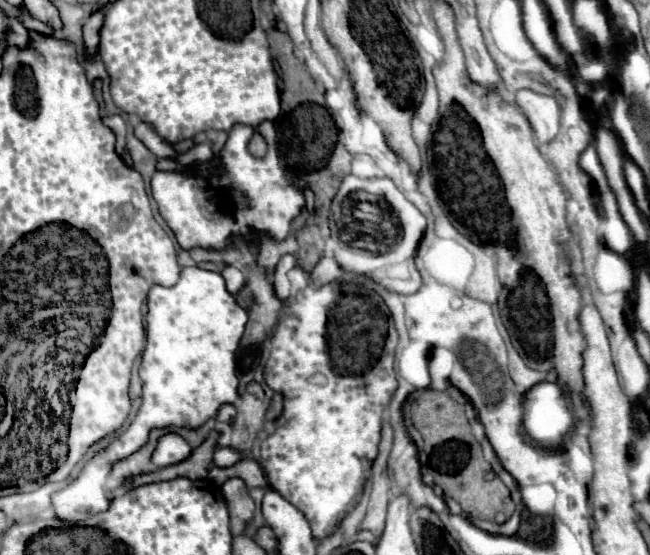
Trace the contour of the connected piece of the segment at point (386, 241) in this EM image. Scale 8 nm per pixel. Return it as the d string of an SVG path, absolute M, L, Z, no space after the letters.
M346 176L342 180L342 186L332 202L330 210L330 238L334 242L334 258L338 266L344 272L362 274L376 284L384 286L390 292L396 294L414 294L420 288L420 274L414 266L414 254L418 248L418 242L426 230L426 218L416 210L412 202L404 198L404 194L394 186L390 178L374 178L374 180L362 180L356 176Z

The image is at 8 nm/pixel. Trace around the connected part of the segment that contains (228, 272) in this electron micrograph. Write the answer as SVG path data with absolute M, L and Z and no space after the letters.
M224 266L220 274L224 276L224 280L226 280L226 288L228 288L228 292L232 292L232 294L236 294L236 292L246 284L244 272L238 270L236 266Z

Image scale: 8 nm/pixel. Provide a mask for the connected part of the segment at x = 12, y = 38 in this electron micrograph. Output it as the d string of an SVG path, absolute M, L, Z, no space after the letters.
M18 24L18 32L14 32L14 30L10 30L10 34L6 36L6 42L10 44L10 46L18 46L18 48L28 48L30 44L28 44L28 38L30 38L30 32L22 26L22 24Z

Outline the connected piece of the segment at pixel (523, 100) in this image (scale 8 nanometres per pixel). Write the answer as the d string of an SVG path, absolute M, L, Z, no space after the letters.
M518 90L514 102L530 120L538 142L546 144L558 134L558 120L560 120L560 106L552 96L538 94L534 90Z

